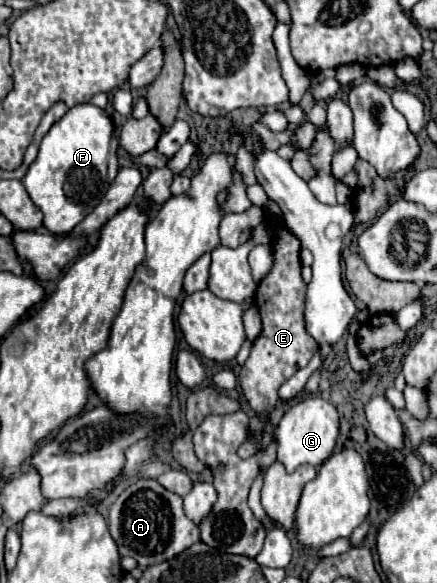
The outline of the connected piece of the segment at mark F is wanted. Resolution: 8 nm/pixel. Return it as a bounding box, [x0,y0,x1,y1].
[22,104,114,234]

